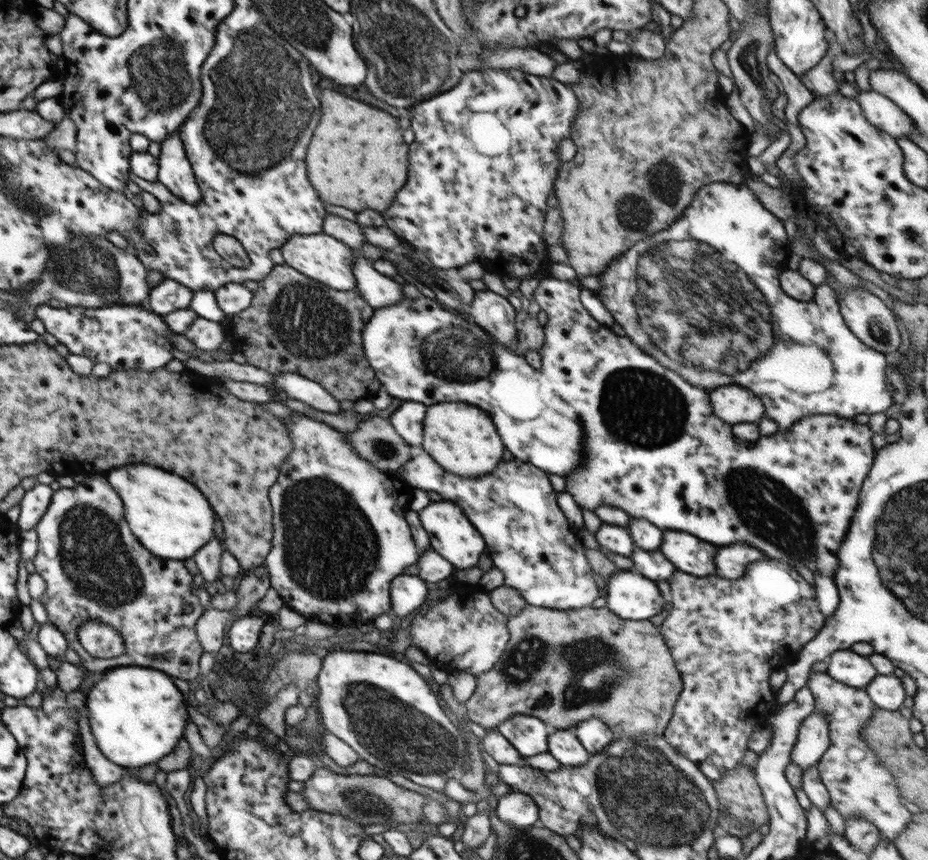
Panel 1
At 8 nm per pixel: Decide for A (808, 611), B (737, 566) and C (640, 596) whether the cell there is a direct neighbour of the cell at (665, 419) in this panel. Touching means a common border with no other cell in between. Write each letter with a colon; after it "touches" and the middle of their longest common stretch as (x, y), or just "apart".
A: touches (789, 564)
B: touches (748, 544)
C: apart

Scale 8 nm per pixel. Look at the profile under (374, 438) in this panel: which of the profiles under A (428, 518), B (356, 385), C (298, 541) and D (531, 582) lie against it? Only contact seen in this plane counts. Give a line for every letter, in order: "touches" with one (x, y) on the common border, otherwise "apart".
A: apart
B: apart
C: touches (364, 457)
D: touches (403, 463)

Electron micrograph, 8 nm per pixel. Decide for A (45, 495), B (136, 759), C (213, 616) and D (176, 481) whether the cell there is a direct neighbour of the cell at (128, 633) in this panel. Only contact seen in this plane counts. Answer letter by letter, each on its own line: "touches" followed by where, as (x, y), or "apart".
A: touches (46, 509)
B: touches (139, 666)
C: touches (196, 631)
D: touches (129, 526)

